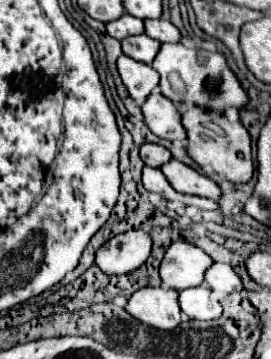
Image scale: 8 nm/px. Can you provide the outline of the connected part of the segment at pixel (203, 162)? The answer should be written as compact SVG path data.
M201 107L181 109L181 125L187 131L187 155L199 167L211 167L215 173L225 175L233 183L245 183L253 177L253 155L251 139L247 129L237 121L231 123L223 117L215 117L213 111L201 111Z

